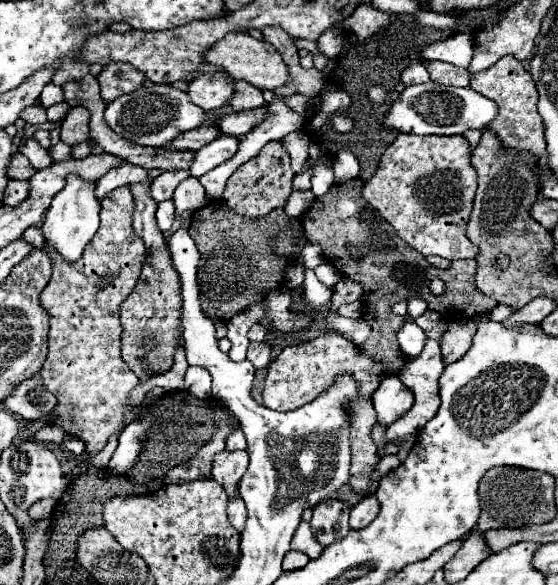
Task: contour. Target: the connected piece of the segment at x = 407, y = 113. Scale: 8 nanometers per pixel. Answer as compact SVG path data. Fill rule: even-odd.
M425 82L417 86L405 86L405 90L399 94L399 98L391 104L391 110L387 110L383 118L383 126L389 130L397 130L403 134L463 134L471 128L485 128L493 118L497 116L497 106L493 100L477 94L471 88L453 88L453 86L441 86L435 82Z

